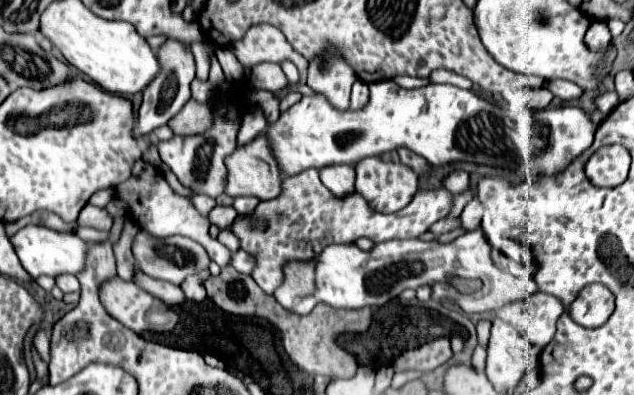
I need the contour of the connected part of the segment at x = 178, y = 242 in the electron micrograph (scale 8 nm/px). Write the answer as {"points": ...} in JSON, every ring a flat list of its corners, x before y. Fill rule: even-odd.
{"points":[[140,230,140,232,134,236,132,254,134,254,136,266,142,268,144,274,148,274,150,278,156,278,156,280,172,282,172,284,182,284,182,280,184,280,186,276,196,274,196,272,200,272,202,268,208,268,208,264,210,264,208,254,206,254,204,248,200,248,200,244,196,244,194,240,190,240,190,238,186,238,186,236,156,238,156,236,150,236,150,234,144,232,144,230],[162,246,174,246,176,254,174,254,172,258,168,258,168,256,162,252]]}

